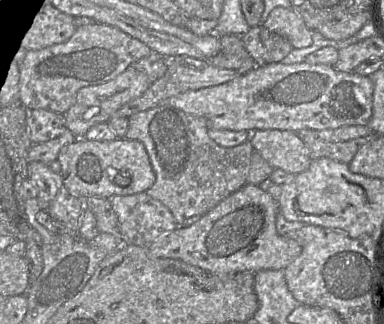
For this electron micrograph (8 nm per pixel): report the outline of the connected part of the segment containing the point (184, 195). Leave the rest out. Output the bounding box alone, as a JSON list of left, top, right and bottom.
[125,105,254,225]

